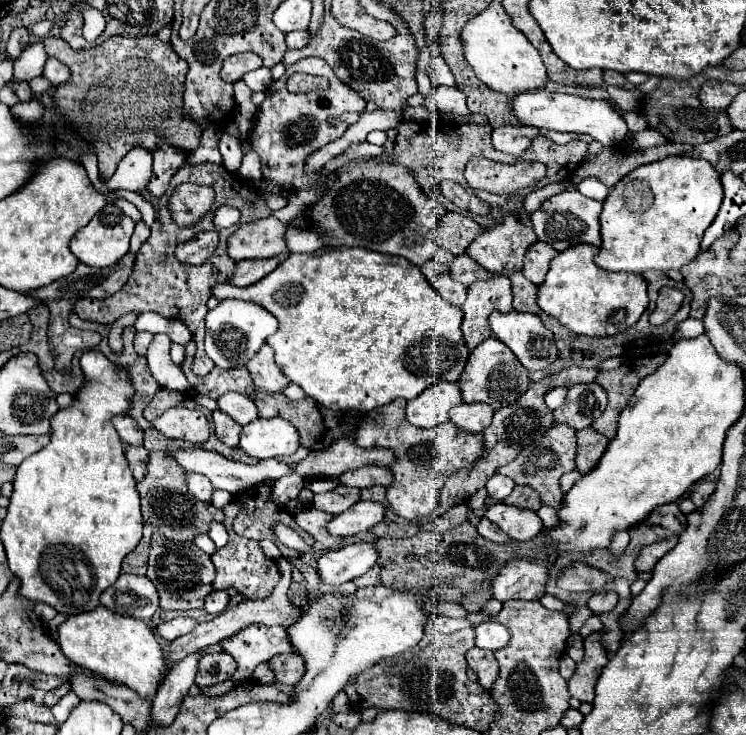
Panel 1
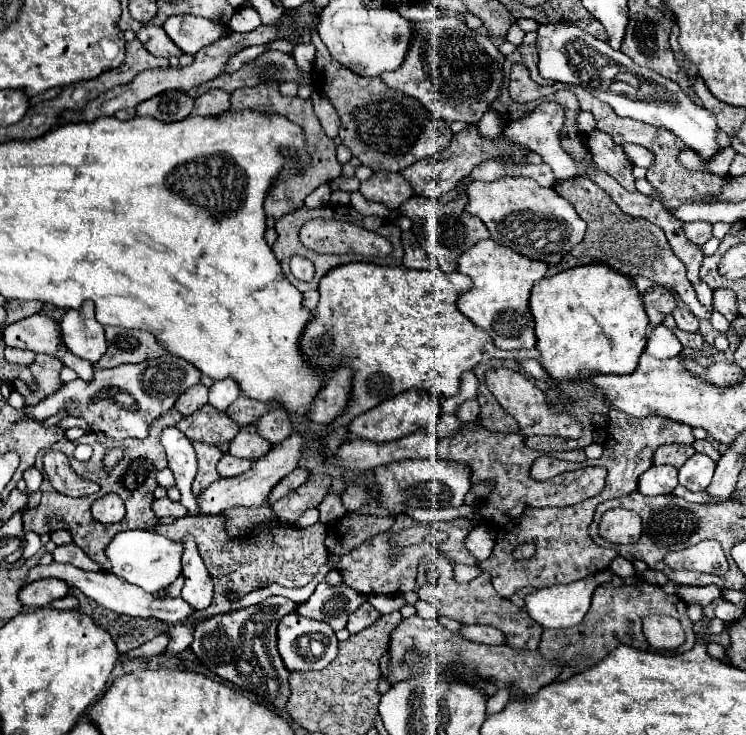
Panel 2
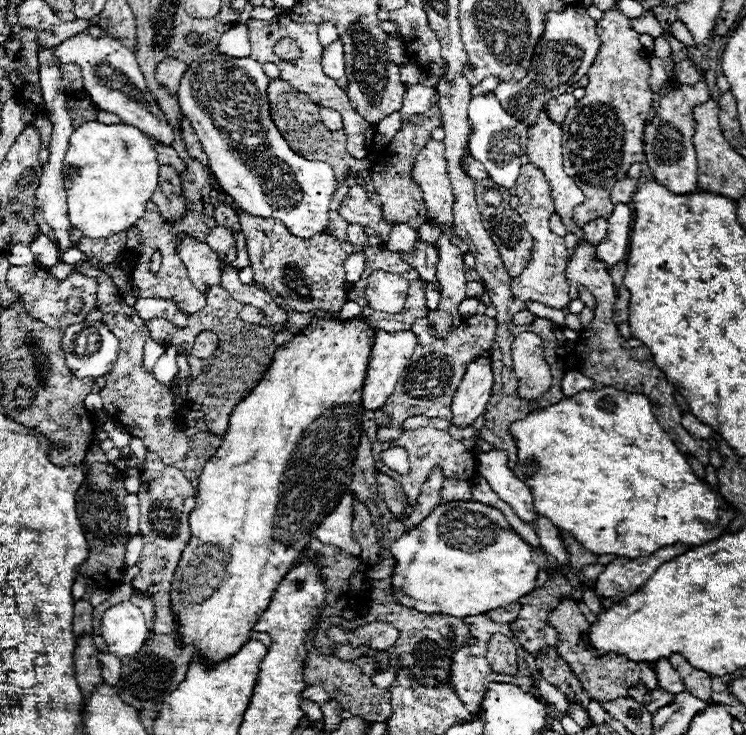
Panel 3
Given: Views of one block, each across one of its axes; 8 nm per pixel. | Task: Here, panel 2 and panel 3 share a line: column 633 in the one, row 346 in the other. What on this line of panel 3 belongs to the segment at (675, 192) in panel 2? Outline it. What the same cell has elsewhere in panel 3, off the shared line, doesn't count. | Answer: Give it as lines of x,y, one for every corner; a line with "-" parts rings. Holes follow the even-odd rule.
84,262
76,264
76,270
84,276
96,278
96,282
98,282
96,310
102,312
102,322
120,340
118,362
104,376
106,386
100,390
100,396
104,400
104,408
108,408
108,414
114,414
114,418
124,426
124,430
128,434
134,434
134,436
142,438
146,450
156,452
160,456
160,460
168,466
176,464
178,460
182,460
188,454
188,438
186,438
184,432
176,430
178,422
174,420
176,414
172,410
172,400
170,400
170,392
166,392
166,386
160,384
158,380
154,380
154,376
150,372
142,370
144,342
150,336
144,320
138,316
138,312
132,306
128,306
122,300
120,290
114,286
114,282
108,274
104,274
102,270
96,270
96,268
92,268

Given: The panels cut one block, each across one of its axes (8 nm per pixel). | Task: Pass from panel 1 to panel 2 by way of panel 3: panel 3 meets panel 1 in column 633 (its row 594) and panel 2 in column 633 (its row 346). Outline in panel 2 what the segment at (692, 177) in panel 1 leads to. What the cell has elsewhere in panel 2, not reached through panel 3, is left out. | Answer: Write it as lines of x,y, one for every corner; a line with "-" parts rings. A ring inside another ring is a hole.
584,264
568,268
552,278
538,280
532,288
530,310
536,322
540,364
554,380
578,380
582,376
596,374
632,374
646,348
648,314
642,306
642,296
632,278
606,268
606,264

